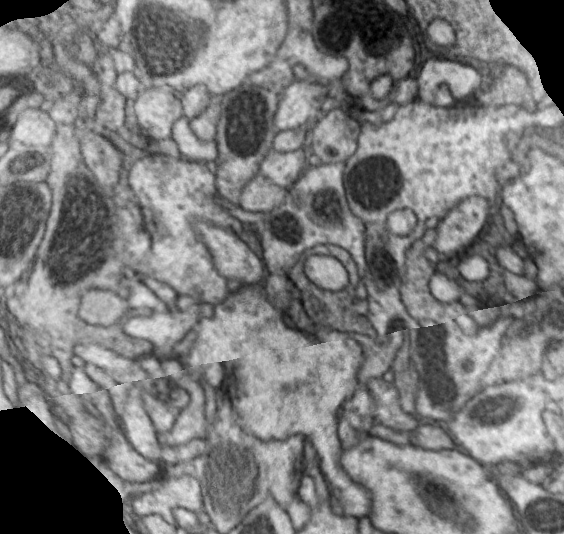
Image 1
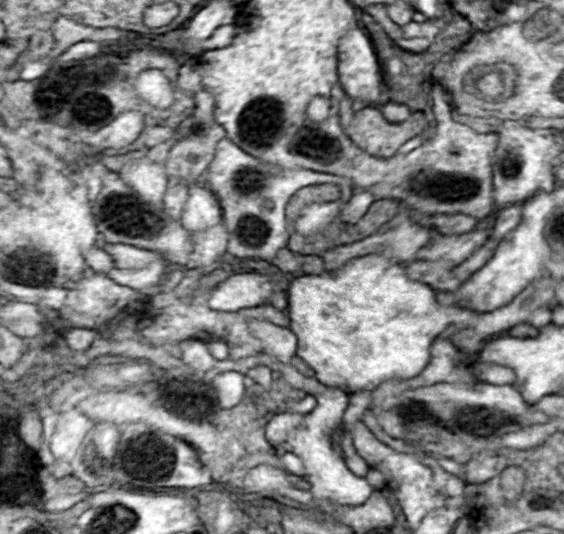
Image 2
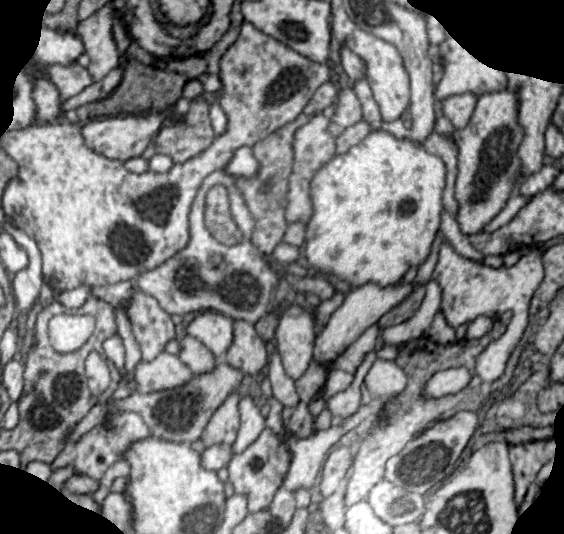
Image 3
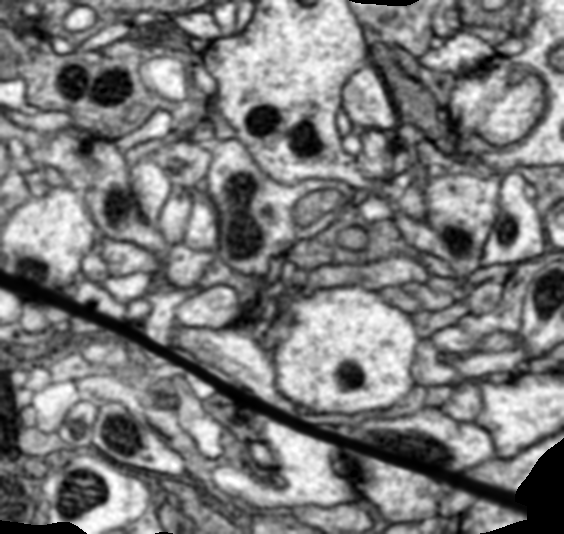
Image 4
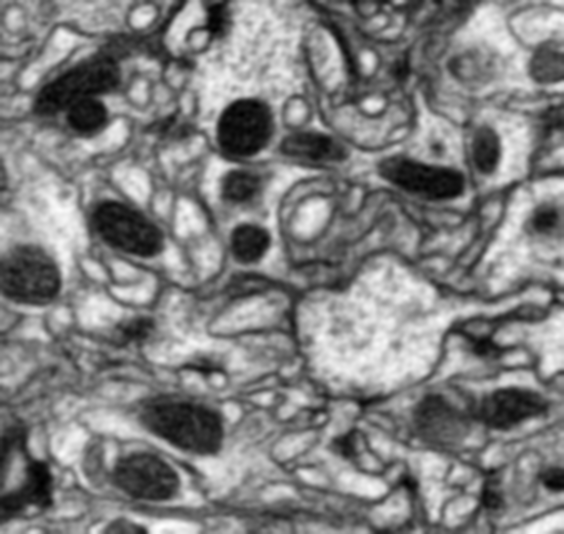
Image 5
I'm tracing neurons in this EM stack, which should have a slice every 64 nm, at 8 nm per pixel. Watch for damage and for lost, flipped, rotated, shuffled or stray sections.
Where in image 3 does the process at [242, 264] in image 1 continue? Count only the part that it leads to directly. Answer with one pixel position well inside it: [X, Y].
[296, 340]

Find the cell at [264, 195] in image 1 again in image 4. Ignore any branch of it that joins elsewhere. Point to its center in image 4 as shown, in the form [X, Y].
[185, 267]

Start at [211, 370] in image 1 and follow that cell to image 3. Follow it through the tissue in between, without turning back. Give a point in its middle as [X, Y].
[471, 290]

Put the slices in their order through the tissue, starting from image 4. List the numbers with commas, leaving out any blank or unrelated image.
4, 3, 2, 5, 1

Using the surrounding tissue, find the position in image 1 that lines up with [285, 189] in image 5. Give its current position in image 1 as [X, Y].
[337, 241]

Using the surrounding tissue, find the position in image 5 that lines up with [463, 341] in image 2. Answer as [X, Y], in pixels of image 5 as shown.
[473, 330]

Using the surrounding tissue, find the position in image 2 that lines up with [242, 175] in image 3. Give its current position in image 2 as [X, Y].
[352, 203]

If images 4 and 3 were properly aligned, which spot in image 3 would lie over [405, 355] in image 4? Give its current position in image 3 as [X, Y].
[398, 153]

